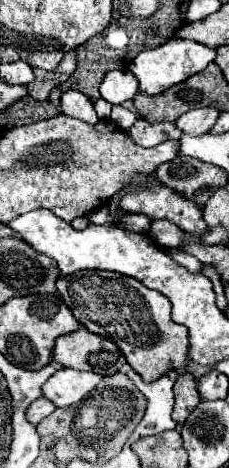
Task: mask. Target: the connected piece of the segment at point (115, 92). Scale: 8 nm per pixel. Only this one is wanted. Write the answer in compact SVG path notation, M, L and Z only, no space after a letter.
M129 69L109 71L99 87L101 97L109 103L123 103L127 99L133 99L137 95L137 77L129 73Z

